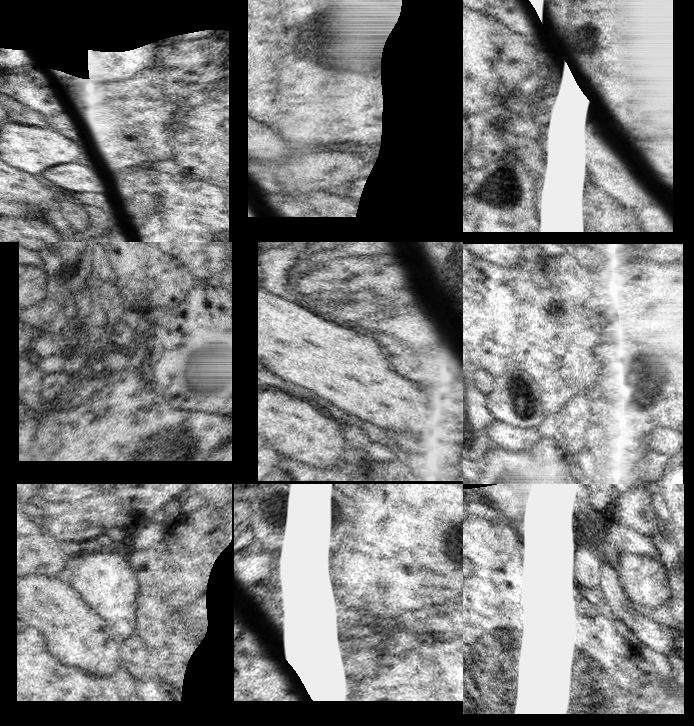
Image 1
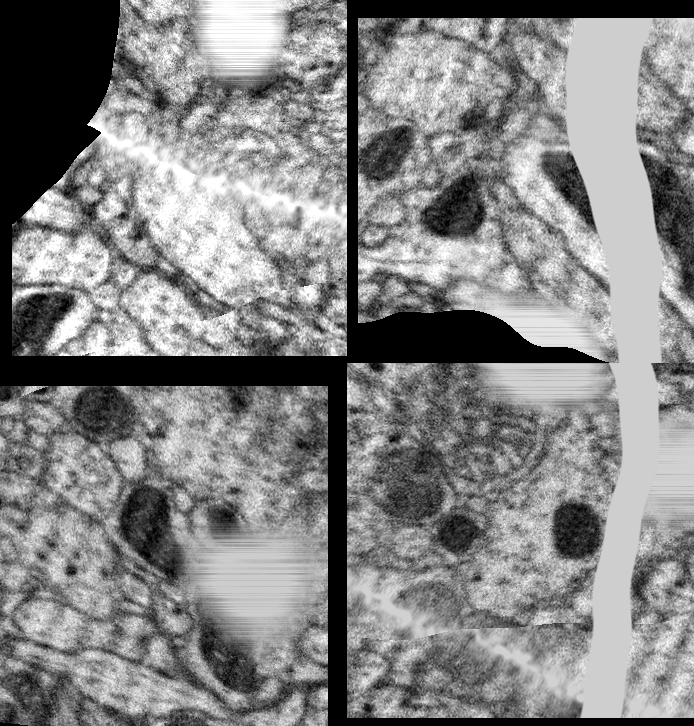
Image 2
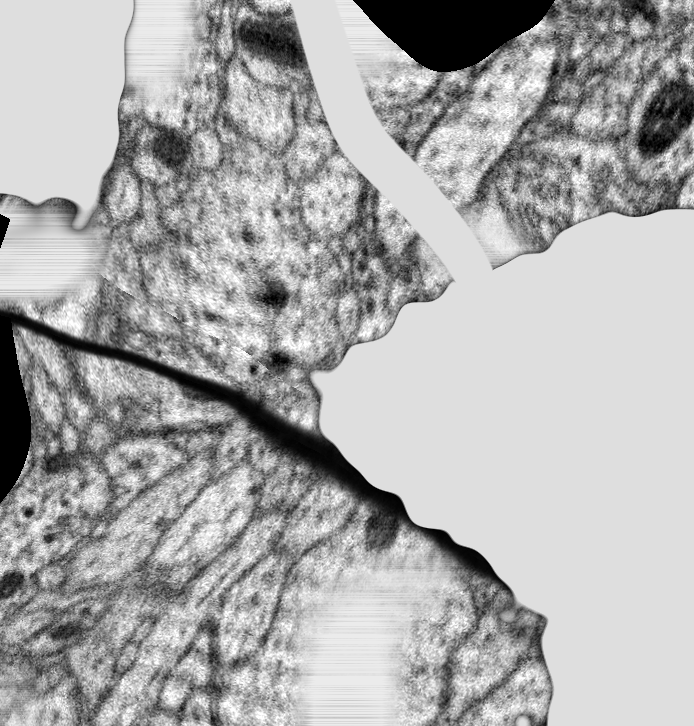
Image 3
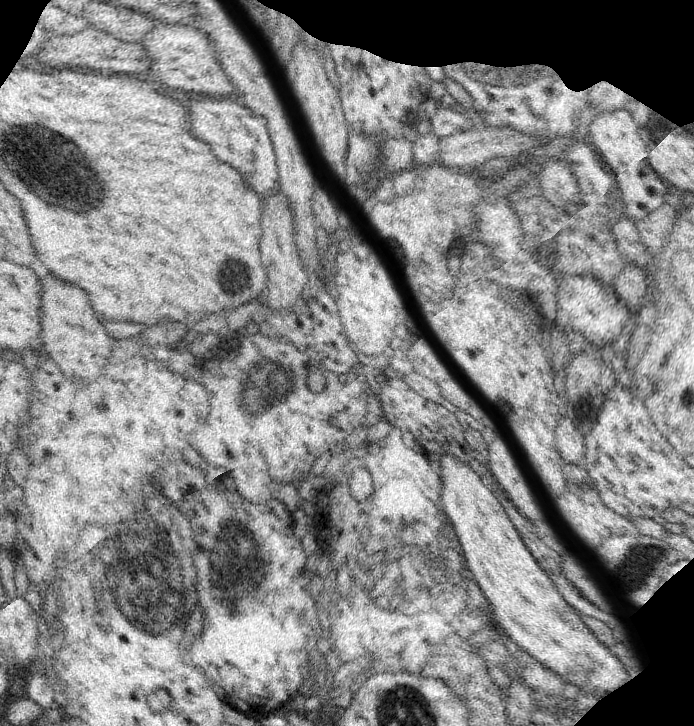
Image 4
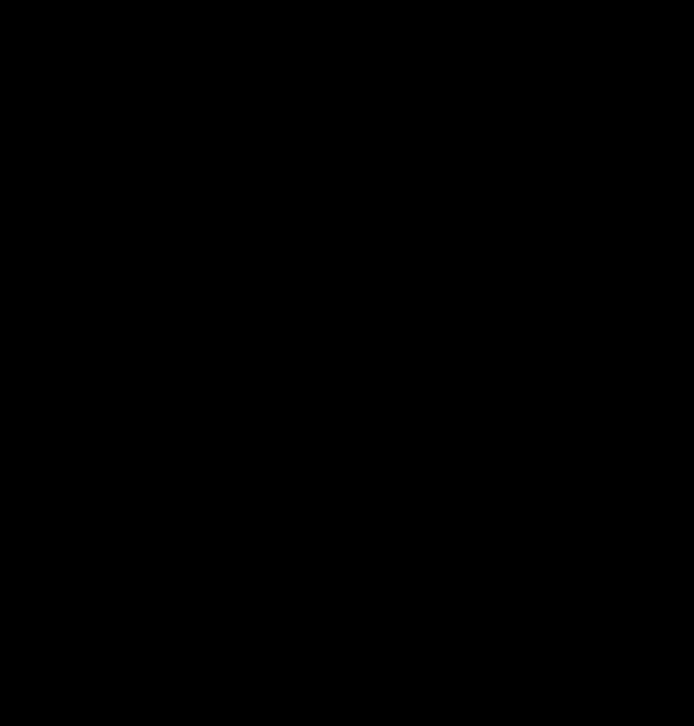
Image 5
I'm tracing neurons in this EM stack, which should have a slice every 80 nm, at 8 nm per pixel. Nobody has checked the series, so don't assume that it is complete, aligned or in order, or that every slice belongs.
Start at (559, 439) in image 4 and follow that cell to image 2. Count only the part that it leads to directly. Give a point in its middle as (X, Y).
(129, 457)

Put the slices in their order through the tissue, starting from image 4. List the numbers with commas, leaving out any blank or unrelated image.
4, 3, 1, 2

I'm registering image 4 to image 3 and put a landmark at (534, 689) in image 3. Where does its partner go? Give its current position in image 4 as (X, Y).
(6, 326)

